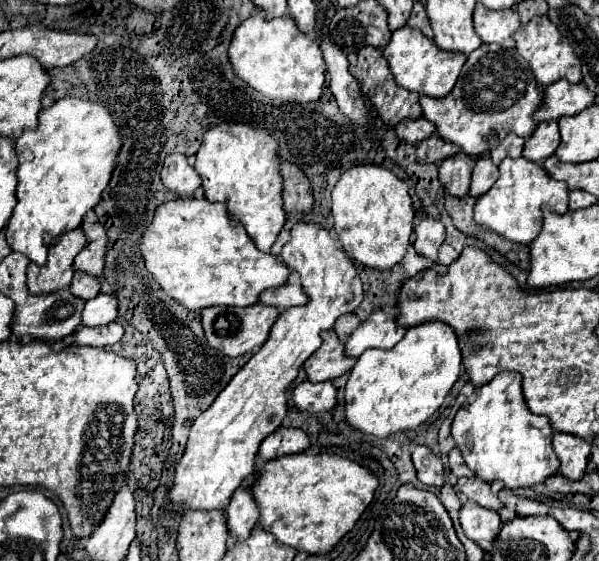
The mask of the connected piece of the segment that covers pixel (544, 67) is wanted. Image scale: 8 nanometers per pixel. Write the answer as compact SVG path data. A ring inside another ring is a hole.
M533 17L529 23L521 25L515 33L513 33L513 39L515 39L515 49L519 51L519 55L523 55L533 73L535 73L535 79L541 87L547 87L559 79L567 79L571 83L579 83L581 81L581 65L579 65L579 59L575 57L569 41L559 33L559 29L545 17Z

